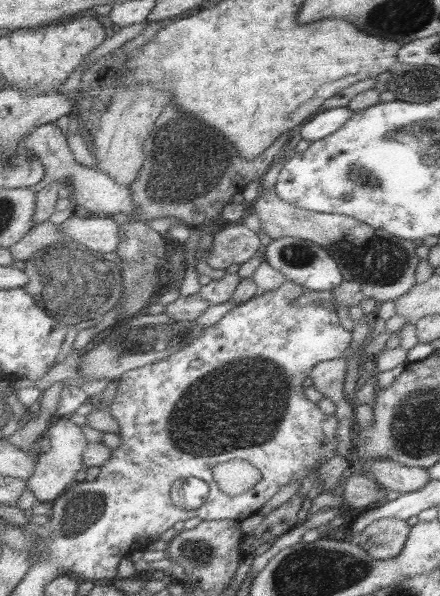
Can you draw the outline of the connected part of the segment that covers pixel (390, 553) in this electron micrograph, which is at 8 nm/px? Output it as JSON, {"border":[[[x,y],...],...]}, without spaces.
{"border":[[[382,518],[371,522],[352,540],[374,559],[388,559],[400,553],[409,531],[406,521]]]}

